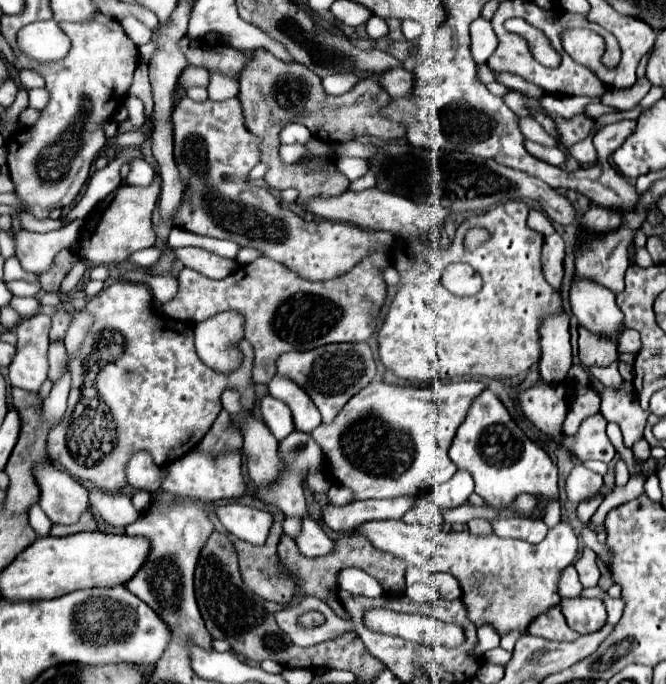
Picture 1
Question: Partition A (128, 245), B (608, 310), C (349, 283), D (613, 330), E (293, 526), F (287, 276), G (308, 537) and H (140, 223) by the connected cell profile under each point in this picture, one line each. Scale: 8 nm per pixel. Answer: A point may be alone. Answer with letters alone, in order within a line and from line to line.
A H
B D
C F
E
G

